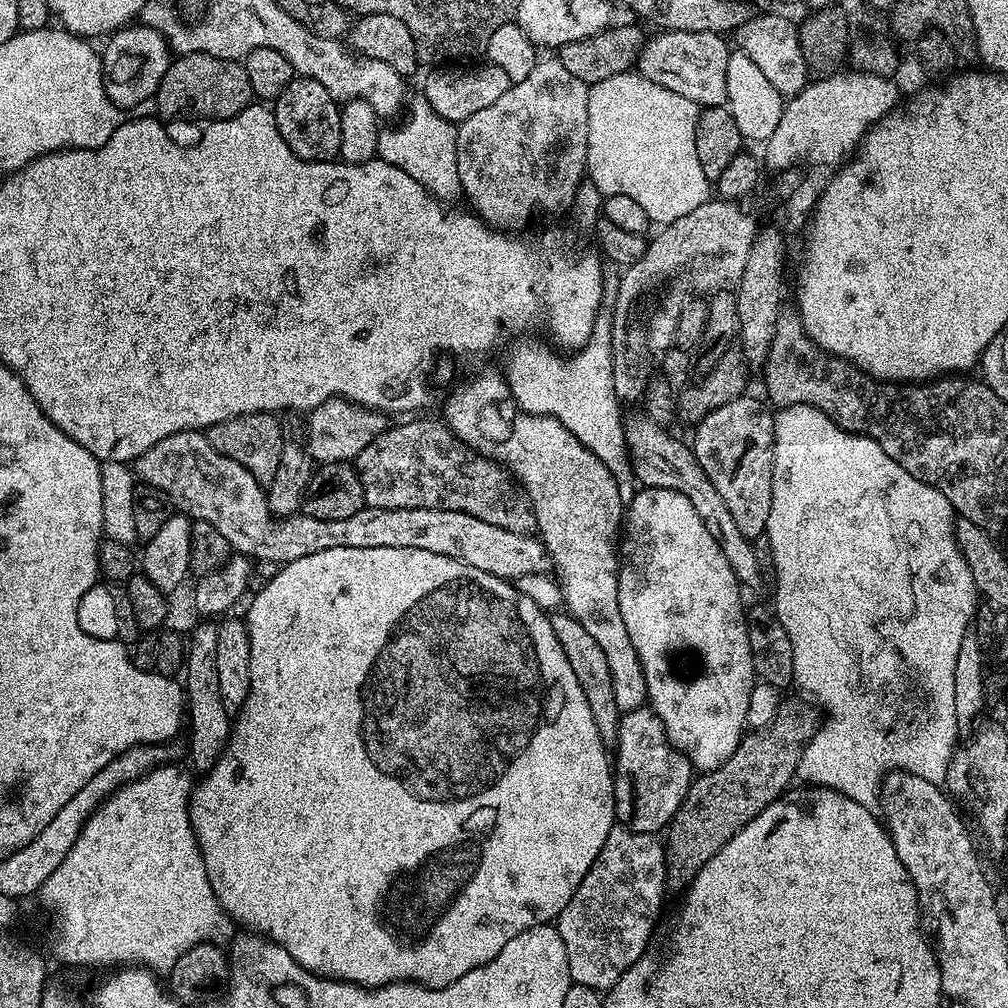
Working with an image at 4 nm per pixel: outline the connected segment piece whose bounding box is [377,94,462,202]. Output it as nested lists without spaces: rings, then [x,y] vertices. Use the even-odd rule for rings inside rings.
[[[423,95],[409,99],[404,121],[396,129],[385,127],[378,138],[377,155],[388,164],[398,166],[414,178],[430,196],[441,202],[456,202],[461,199],[460,179],[458,178],[458,146],[456,145],[457,125],[442,118],[430,106]]]

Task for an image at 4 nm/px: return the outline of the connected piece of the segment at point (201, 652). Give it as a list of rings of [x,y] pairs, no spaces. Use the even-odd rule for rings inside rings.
[[[200,622],[186,640],[186,659],[182,669],[182,684],[186,689],[186,736],[191,767],[197,773],[208,772],[230,743],[230,714],[222,706],[218,690],[218,627],[212,622]]]

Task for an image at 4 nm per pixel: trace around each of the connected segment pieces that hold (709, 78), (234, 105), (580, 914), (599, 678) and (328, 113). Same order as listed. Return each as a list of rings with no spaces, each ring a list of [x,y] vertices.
[[[660,30],[657,36],[649,35],[644,42],[634,68],[647,80],[654,81],[658,86],[666,86],[666,90],[674,90],[674,94],[682,94],[682,98],[690,98],[698,106],[705,108],[719,108],[728,99],[726,94],[726,62],[730,45],[725,37],[719,32],[673,32],[671,30]]]
[[[205,52],[173,59],[154,97],[154,108],[168,120],[229,120],[253,103],[250,78],[239,60],[214,58]]]
[[[614,826],[606,834],[594,866],[590,866],[586,878],[554,921],[566,944],[566,962],[570,962],[574,984],[607,993],[649,951],[648,943],[664,904],[664,882],[669,879],[665,851],[661,837],[650,832]]]
[[[561,614],[551,617],[552,629],[562,646],[562,654],[566,654],[566,662],[570,662],[570,670],[574,670],[574,678],[578,678],[578,686],[582,686],[582,694],[586,694],[586,703],[590,705],[590,714],[594,718],[594,726],[598,728],[598,738],[608,750],[615,749],[618,730],[620,729],[621,711],[618,702],[614,702],[614,682],[610,678],[610,665],[594,642],[594,637],[573,616]]]
[[[296,76],[282,90],[282,94],[274,102],[276,125],[286,138],[286,146],[294,150],[294,154],[303,160],[332,160],[340,155],[340,129],[341,105],[326,90],[326,86],[314,82],[314,78]]]

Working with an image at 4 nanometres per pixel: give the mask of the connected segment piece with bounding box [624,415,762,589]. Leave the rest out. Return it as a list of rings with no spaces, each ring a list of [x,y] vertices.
[[[640,416],[628,418],[624,429],[628,460],[632,462],[638,484],[641,487],[678,490],[679,493],[686,494],[686,498],[690,499],[694,510],[698,511],[698,516],[704,521],[706,530],[710,531],[719,549],[725,554],[726,560],[730,562],[737,580],[745,589],[758,587],[762,583],[762,577],[753,545],[749,537],[742,535],[738,530],[730,510],[726,509],[725,502],[714,488],[714,484],[710,482],[709,476],[702,470],[691,447],[685,441],[683,443],[671,438],[666,432],[668,430],[663,425],[655,423],[651,417]]]

